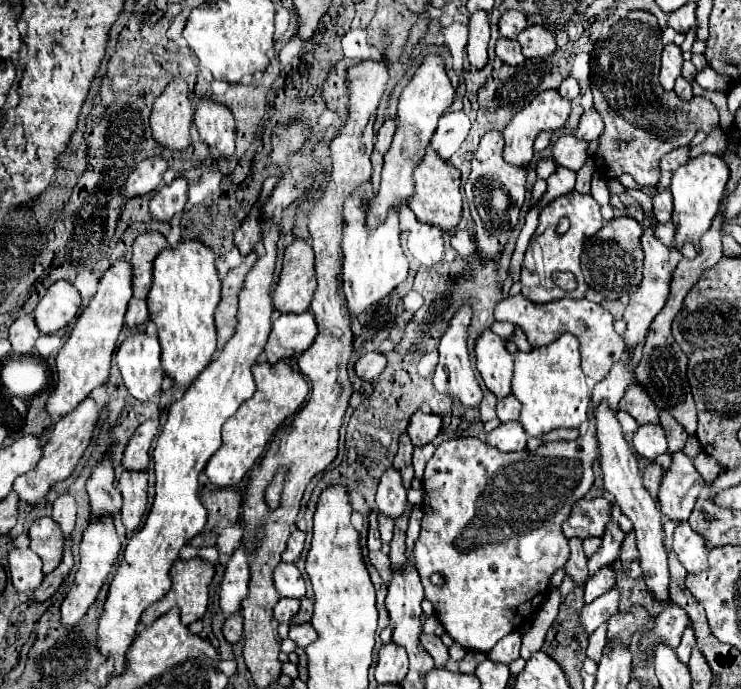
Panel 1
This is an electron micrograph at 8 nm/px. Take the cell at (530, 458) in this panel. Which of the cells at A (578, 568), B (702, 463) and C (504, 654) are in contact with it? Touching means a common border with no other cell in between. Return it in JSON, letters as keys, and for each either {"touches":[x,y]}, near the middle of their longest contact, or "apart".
{"A":{"touches":[569,552]},"B":"apart","C":{"touches":[500,639]}}

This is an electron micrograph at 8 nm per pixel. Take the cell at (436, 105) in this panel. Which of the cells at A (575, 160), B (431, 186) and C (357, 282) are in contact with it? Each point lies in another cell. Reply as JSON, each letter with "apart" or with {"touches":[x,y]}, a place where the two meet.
{"A":"apart","B":{"touches":[414,172]},"C":{"touches":[378,224]}}

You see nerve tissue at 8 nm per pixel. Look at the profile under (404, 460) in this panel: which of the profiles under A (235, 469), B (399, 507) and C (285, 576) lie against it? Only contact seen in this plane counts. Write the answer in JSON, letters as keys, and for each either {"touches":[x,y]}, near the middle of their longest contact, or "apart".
{"A":"apart","B":{"touches":[401,477]},"C":"apart"}

